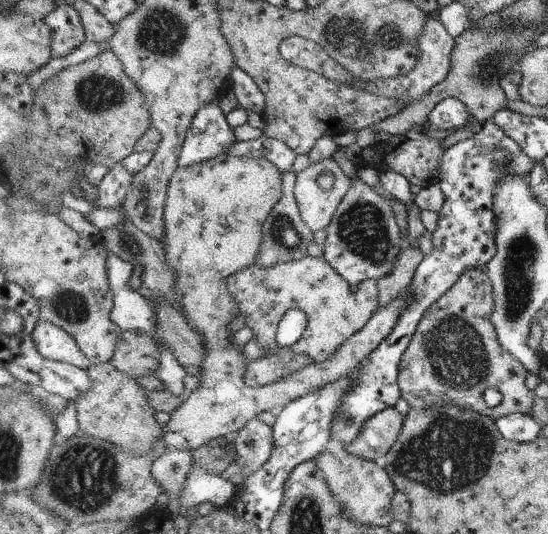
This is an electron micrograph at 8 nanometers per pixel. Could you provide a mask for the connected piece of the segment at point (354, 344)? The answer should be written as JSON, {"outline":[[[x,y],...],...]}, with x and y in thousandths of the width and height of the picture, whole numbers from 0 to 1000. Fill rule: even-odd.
{"outline":[[[409,292],[332,311],[323,316],[310,341],[301,395],[303,436],[297,451],[301,478],[307,493],[323,511],[323,545],[330,554],[338,592],[350,612],[372,629],[378,648],[367,699],[370,704],[367,723],[356,734],[345,736],[339,755],[325,770],[314,772],[312,787],[299,800],[296,822],[305,835],[305,846],[328,843],[350,848],[356,841],[398,820],[423,818],[471,773],[491,772],[504,762],[522,762],[527,755],[635,704],[666,676],[670,665],[675,665],[699,635],[704,635],[723,609],[728,586],[739,577],[743,545],[710,566],[704,575],[690,579],[670,609],[617,648],[597,674],[569,678],[495,719],[469,727],[449,721],[442,713],[442,704],[456,676],[445,667],[443,650],[432,646],[423,631],[427,627],[423,605],[436,586],[436,571],[418,543],[418,521],[431,509],[465,496],[480,455],[480,423],[485,421],[495,395],[502,391],[515,369],[516,328],[511,328],[504,307],[478,292]]]}

